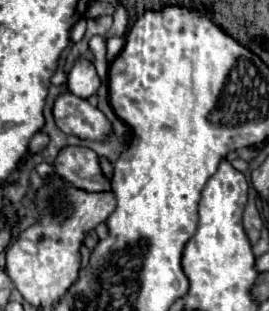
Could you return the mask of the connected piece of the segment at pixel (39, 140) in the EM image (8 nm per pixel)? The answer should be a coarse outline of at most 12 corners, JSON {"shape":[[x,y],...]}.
{"shape":[[40,131],[30,139],[28,153],[40,153],[48,145],[48,135]]}

